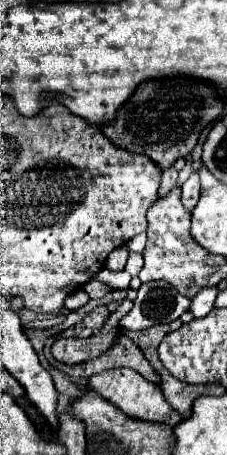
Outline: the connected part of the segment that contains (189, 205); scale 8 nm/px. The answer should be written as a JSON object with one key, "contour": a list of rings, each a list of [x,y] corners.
{"contour":[[[192,172],[190,178],[182,184],[182,204],[186,210],[192,210],[200,198],[200,178],[198,172]]]}

